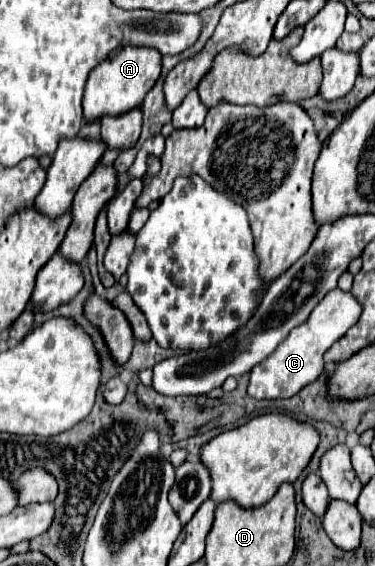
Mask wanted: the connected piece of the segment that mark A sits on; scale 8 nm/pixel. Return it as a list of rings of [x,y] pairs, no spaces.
[[[118,47],[102,63],[98,63],[88,77],[84,89],[84,119],[90,123],[102,115],[122,115],[134,107],[140,107],[146,93],[154,87],[162,71],[162,55],[152,47]]]

